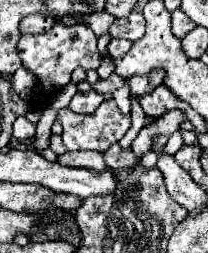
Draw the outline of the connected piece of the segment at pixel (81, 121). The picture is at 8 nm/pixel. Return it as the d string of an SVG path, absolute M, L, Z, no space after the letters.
M104 100L92 114L76 114L70 108L62 108L56 120L64 128L62 140L68 150L106 152L130 128L130 118L120 114L114 100Z

